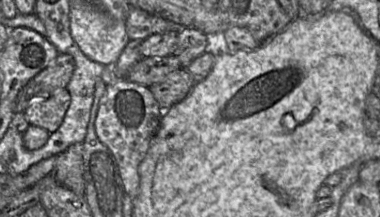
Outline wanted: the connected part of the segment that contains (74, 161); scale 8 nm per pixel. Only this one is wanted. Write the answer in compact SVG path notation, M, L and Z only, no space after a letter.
M82 143L72 144L57 155L54 176L60 185L84 197L85 181L83 177Z

